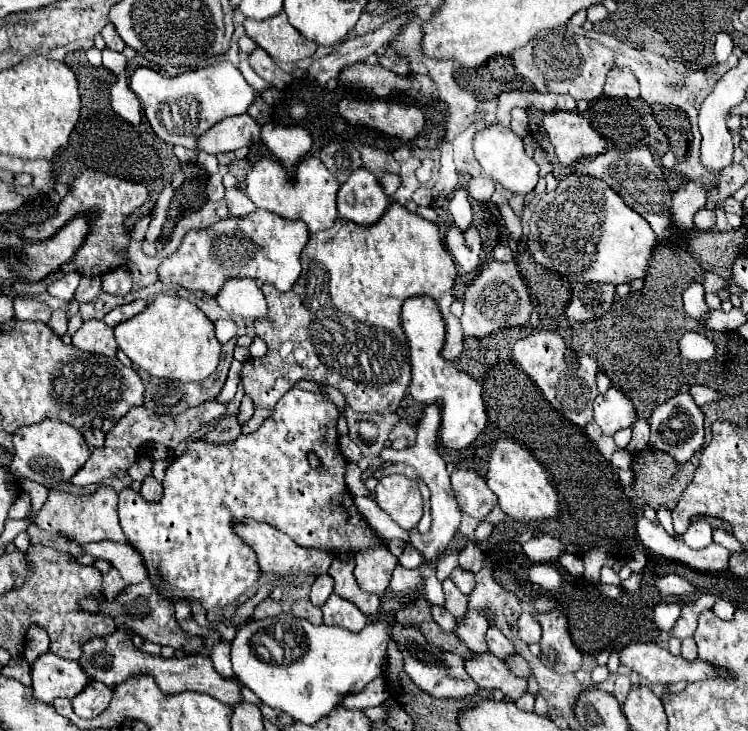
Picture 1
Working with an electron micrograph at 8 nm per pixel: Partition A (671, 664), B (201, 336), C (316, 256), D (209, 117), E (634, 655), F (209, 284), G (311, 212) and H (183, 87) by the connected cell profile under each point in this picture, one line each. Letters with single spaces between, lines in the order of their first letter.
A E
B
C
D H
F
G

